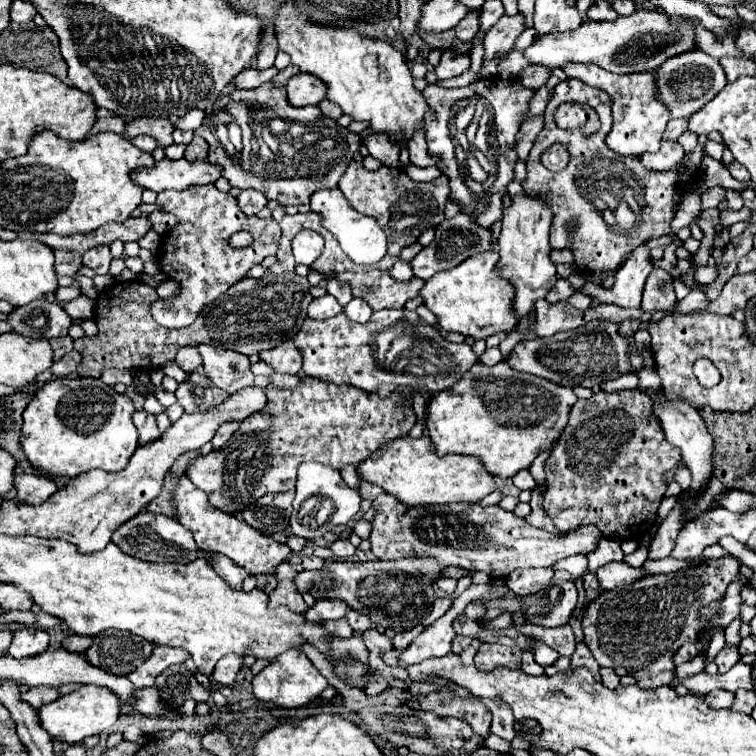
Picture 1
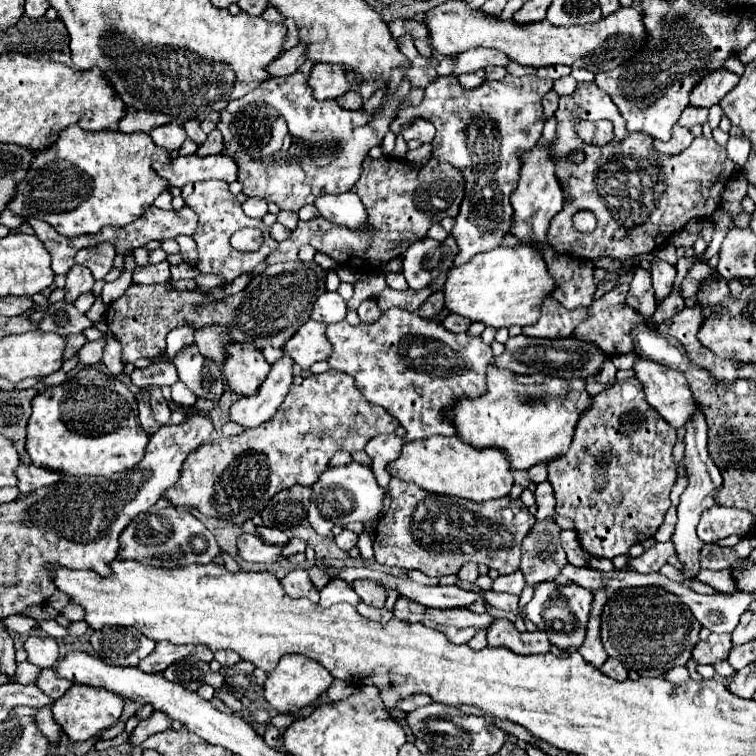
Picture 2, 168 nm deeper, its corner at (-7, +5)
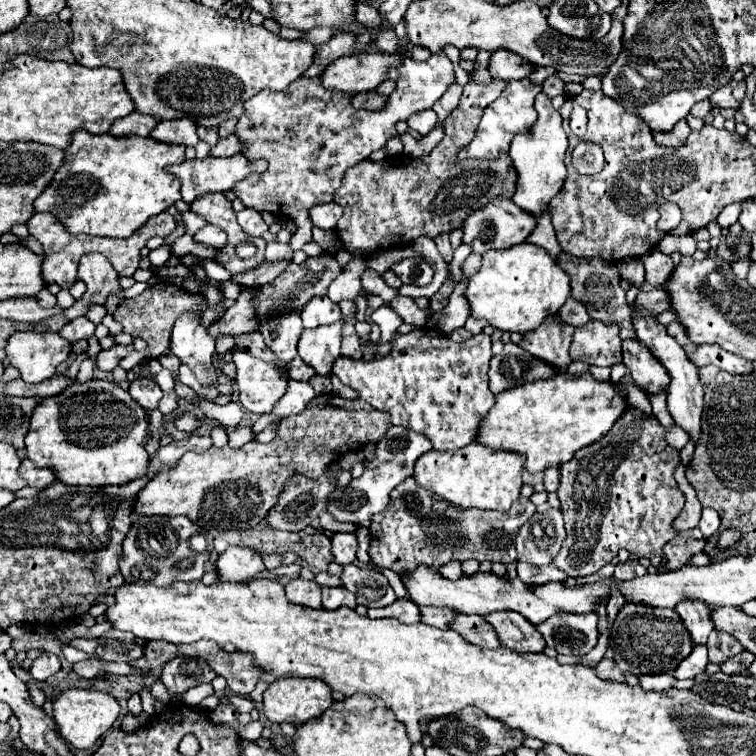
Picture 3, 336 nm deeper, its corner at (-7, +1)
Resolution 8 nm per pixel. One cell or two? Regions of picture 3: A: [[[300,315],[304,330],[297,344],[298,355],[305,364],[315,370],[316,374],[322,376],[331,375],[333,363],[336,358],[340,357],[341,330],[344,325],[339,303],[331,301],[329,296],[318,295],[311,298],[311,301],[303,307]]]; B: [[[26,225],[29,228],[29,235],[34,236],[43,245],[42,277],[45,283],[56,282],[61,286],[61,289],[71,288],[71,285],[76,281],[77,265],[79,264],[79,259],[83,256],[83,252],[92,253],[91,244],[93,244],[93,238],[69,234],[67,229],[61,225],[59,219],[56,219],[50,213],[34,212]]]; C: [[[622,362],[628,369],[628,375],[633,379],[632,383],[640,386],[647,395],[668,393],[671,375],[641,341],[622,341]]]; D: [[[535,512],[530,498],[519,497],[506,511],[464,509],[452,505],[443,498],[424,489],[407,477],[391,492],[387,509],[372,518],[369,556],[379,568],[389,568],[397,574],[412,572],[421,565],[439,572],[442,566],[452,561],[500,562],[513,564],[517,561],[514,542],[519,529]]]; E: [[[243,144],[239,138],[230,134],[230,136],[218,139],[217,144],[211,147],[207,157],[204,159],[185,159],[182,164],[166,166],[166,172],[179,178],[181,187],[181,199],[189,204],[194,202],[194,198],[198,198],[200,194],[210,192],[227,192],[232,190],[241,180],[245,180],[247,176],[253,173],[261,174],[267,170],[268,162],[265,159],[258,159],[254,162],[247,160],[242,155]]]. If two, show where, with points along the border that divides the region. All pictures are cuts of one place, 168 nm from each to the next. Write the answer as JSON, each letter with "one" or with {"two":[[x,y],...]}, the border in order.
{"A":{"two":[[342,320],[323,325],[304,329]]},"B":"one","C":"one","D":"one","E":{"two":[[241,153],[228,156],[207,155]]}}

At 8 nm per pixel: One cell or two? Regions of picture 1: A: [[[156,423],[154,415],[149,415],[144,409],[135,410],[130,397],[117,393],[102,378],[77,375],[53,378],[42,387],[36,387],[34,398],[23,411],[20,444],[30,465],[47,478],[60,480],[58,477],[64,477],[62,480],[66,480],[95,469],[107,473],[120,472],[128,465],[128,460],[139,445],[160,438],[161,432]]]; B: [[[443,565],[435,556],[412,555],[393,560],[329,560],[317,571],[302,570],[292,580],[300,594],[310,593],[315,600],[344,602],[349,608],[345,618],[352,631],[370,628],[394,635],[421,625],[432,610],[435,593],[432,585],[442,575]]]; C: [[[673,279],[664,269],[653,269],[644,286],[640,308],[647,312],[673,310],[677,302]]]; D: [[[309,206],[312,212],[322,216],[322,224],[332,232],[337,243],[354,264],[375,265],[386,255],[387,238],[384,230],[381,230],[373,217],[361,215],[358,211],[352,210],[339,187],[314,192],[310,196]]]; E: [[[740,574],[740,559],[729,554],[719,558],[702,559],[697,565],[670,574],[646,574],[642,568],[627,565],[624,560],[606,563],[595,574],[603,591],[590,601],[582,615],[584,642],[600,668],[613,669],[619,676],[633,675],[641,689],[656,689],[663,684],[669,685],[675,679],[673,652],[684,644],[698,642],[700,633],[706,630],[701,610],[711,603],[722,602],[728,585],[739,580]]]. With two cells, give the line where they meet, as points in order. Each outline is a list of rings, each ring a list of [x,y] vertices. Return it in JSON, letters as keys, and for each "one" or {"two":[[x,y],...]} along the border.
{"A":{"two":[[135,410],[132,415],[132,422],[136,429],[137,442],[139,444]]},"B":{"two":[[349,609],[355,609],[363,613],[373,627]]},"C":"one","D":"one","E":{"two":[[647,574],[628,584],[603,590]]}}

